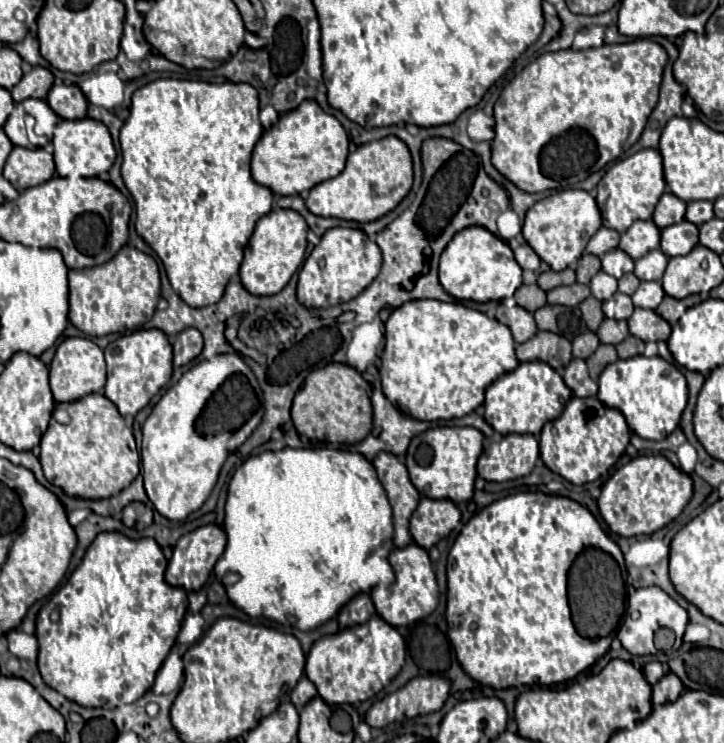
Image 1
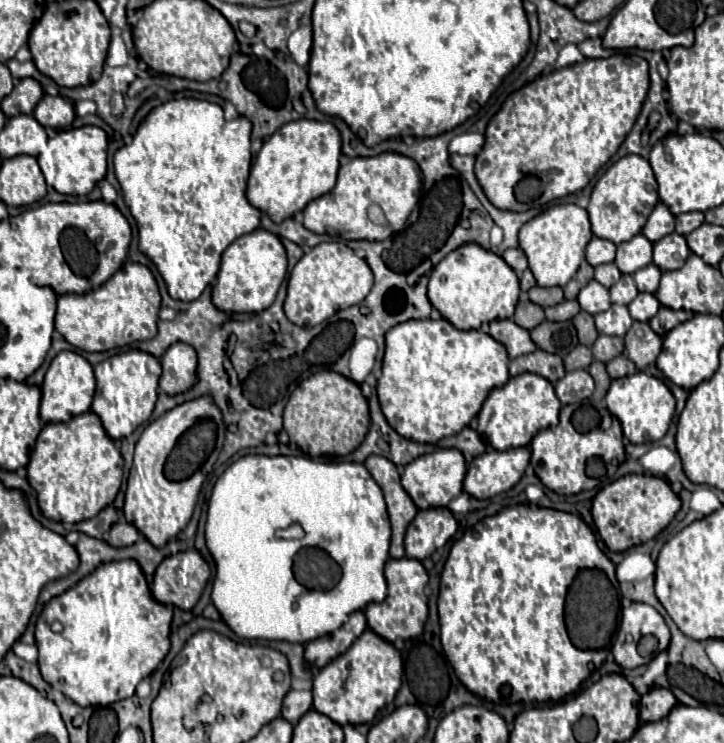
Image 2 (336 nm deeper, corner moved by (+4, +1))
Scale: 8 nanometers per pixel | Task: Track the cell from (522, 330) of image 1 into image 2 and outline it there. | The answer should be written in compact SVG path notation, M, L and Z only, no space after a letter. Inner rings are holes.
M494 320L490 322L490 336L498 340L510 358L530 354L536 350L536 344L530 340L530 332L524 328L518 328L512 320Z

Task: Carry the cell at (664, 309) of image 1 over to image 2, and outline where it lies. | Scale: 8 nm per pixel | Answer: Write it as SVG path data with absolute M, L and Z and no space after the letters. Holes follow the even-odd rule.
M660 308L658 310L658 316L654 316L654 320L650 320L650 328L658 334L658 336L664 336L668 334L674 326L678 326L682 320L680 320L680 314L676 314L674 310L670 308Z

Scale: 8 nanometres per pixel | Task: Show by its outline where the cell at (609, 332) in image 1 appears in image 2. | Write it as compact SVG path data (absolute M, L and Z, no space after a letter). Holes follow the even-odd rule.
M598 336L598 340L592 346L592 354L600 362L608 362L624 352L624 340L618 336Z

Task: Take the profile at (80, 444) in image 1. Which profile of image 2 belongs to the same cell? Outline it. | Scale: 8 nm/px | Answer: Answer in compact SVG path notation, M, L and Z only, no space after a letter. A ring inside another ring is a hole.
M86 412L70 422L44 424L36 448L26 466L28 484L36 492L38 508L44 518L76 524L94 518L114 502L122 484L122 454L102 428L96 414Z

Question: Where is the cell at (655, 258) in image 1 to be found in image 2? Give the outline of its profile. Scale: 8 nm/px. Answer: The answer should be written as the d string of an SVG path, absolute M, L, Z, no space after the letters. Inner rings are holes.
M648 264L644 268L640 268L636 274L634 274L634 282L638 286L640 292L650 292L654 294L658 290L658 284L660 284L660 268L656 264Z

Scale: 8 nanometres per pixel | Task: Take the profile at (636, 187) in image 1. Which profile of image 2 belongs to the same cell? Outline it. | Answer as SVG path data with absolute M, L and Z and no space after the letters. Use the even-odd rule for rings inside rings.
M624 156L602 174L602 178L596 182L592 190L588 204L592 232L594 236L606 238L614 244L628 242L642 232L642 226L646 224L656 204L658 204L658 184L654 180L650 162L642 156Z

